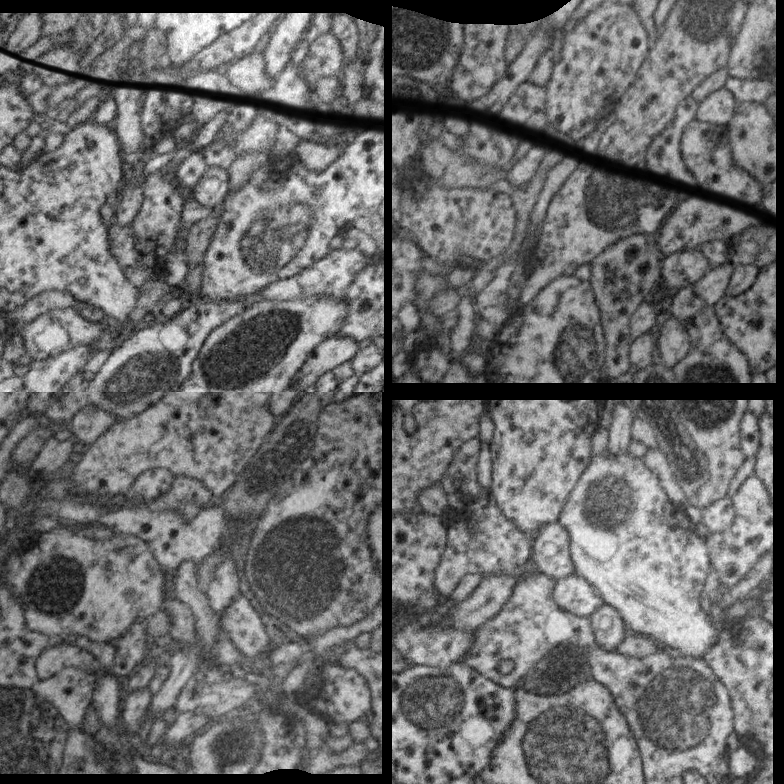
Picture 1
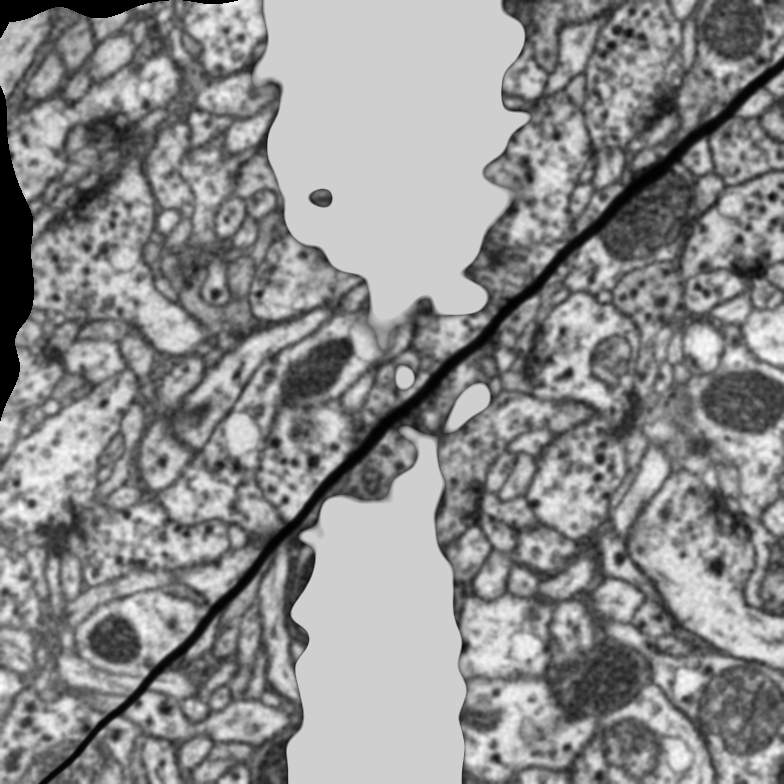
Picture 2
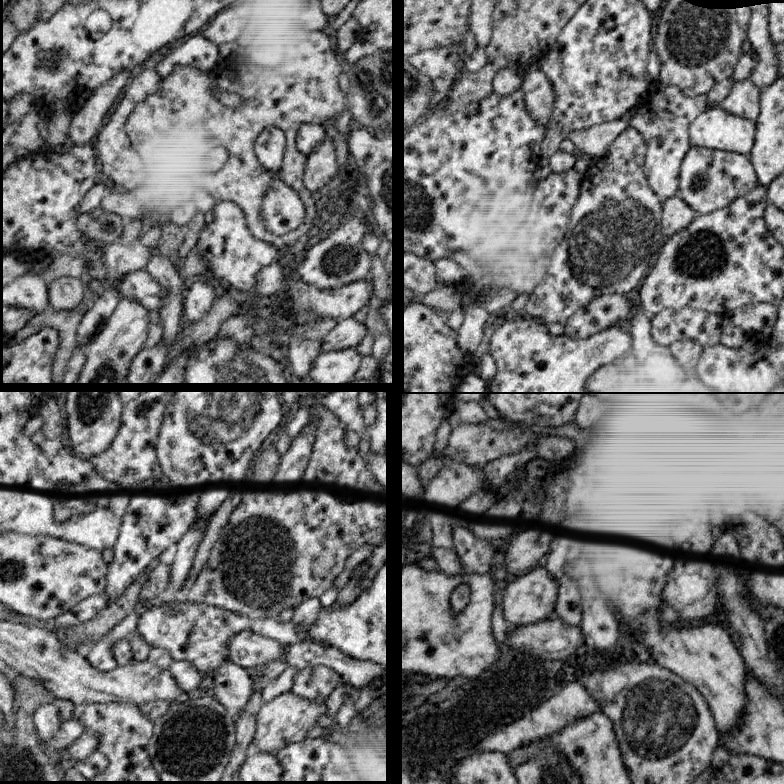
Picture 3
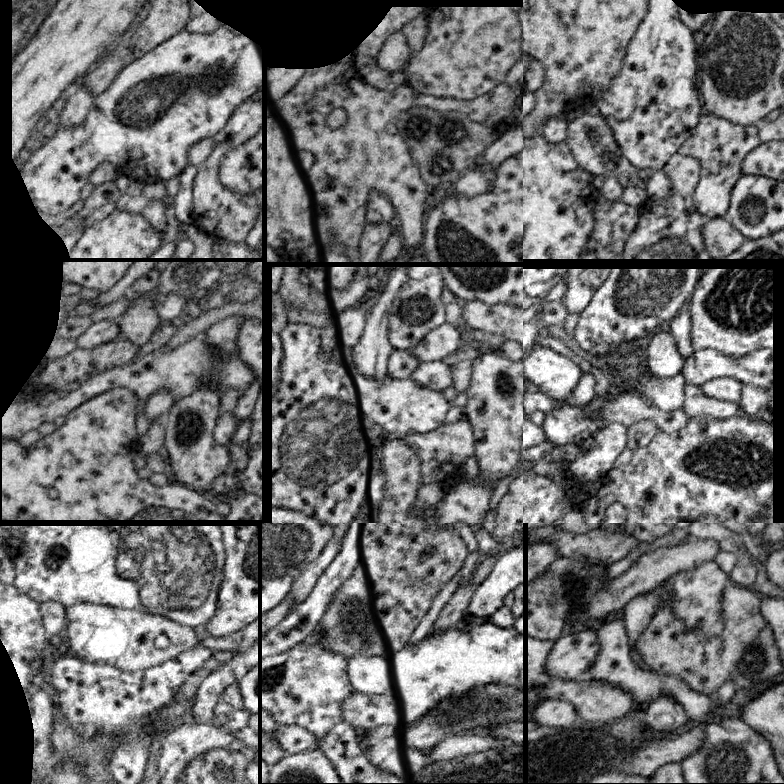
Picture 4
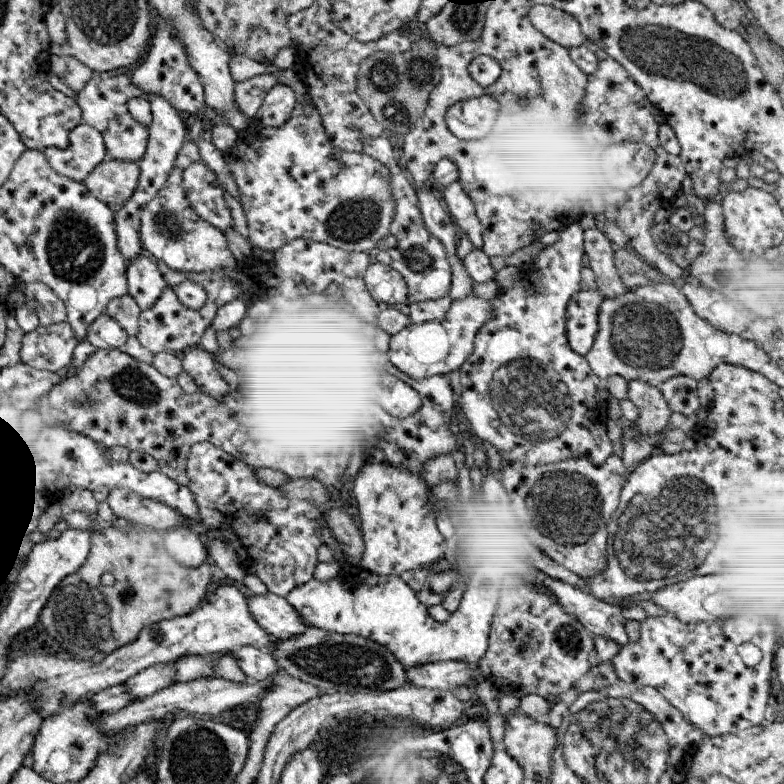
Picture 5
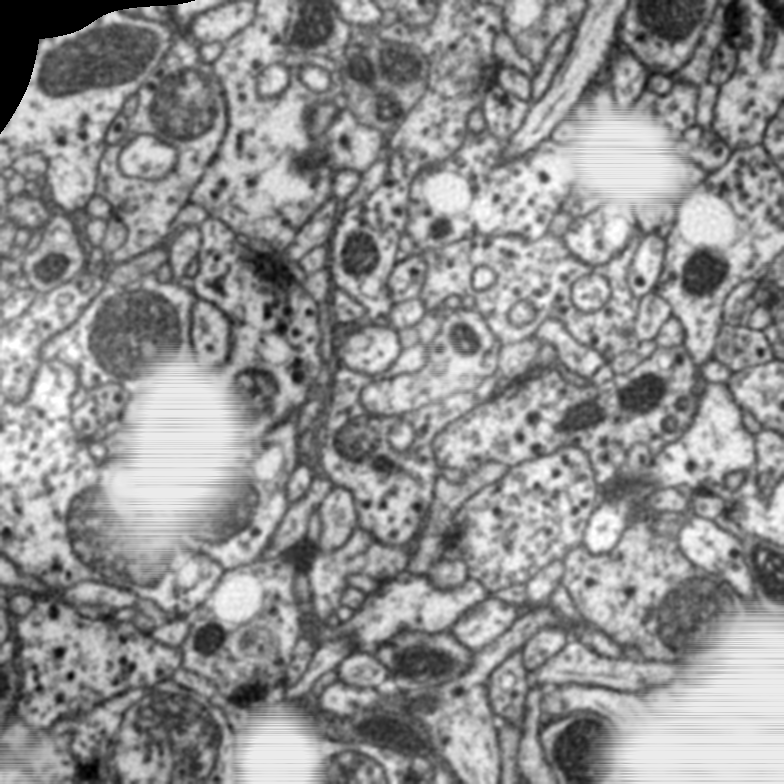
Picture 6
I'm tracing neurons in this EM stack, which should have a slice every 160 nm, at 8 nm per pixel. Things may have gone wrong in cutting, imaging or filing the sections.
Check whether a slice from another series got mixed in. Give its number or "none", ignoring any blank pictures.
none

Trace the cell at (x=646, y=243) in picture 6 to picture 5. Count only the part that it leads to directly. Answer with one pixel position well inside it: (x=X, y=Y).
(x=143, y=282)

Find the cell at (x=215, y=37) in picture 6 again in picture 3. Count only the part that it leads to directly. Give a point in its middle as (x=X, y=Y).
(x=227, y=28)

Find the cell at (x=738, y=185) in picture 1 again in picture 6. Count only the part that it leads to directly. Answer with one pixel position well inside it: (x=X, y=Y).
(x=699, y=145)

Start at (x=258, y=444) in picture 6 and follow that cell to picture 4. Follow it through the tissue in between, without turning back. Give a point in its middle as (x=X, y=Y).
(x=272, y=543)

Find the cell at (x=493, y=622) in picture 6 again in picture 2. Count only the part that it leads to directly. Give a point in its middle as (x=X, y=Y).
(x=616, y=600)

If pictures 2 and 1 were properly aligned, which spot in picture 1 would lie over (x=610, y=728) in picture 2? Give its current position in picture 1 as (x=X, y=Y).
(x=547, y=728)

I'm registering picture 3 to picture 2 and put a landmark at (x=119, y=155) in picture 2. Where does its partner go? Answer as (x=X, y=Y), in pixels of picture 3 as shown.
(x=75, y=106)

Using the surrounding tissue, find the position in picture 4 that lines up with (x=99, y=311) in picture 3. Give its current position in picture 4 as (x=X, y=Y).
(x=183, y=355)

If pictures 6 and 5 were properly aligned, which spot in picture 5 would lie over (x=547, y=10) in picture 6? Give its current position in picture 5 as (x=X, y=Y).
(x=236, y=10)

